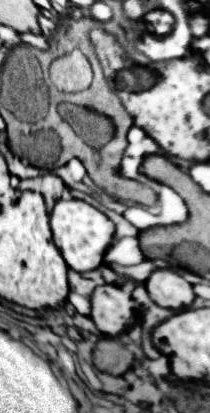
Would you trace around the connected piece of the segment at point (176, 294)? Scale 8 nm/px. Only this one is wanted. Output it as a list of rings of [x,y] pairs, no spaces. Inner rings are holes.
[[[170,268],[154,270],[146,280],[146,290],[150,298],[162,306],[172,310],[182,310],[182,306],[190,306],[194,300],[192,284],[188,284],[180,274]]]

